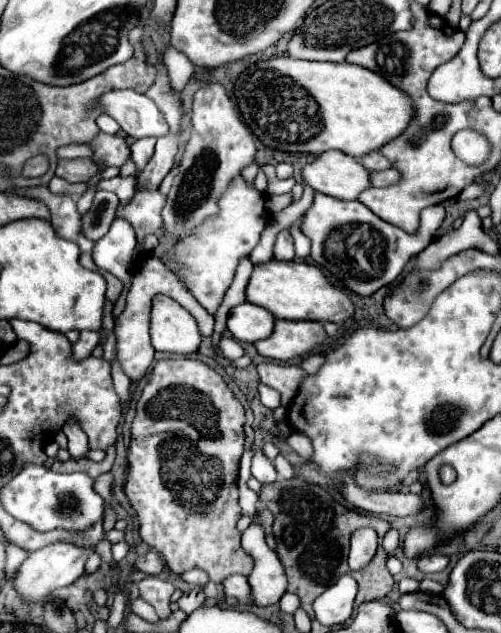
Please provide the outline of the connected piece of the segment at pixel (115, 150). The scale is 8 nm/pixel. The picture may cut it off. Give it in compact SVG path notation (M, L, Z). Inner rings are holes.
M100 133L100 135L92 141L92 147L94 147L92 161L104 159L106 167L122 167L122 165L128 161L128 157L130 157L128 145L124 143L124 139L116 137L116 135Z

